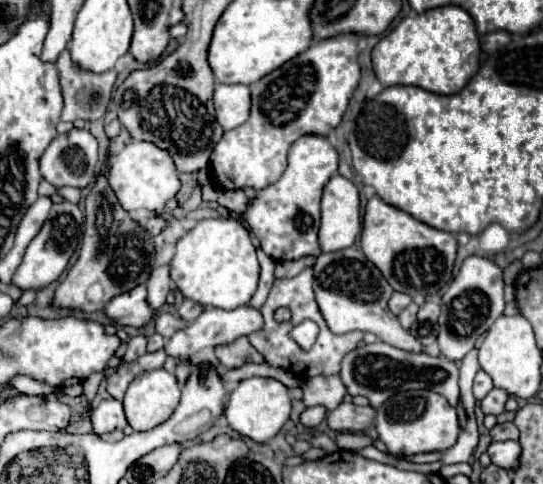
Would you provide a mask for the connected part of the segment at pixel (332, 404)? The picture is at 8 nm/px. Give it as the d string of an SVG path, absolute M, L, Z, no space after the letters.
M339 376L307 378L301 386L303 386L303 394L305 394L303 396L305 406L325 406L329 412L335 410L347 394Z

